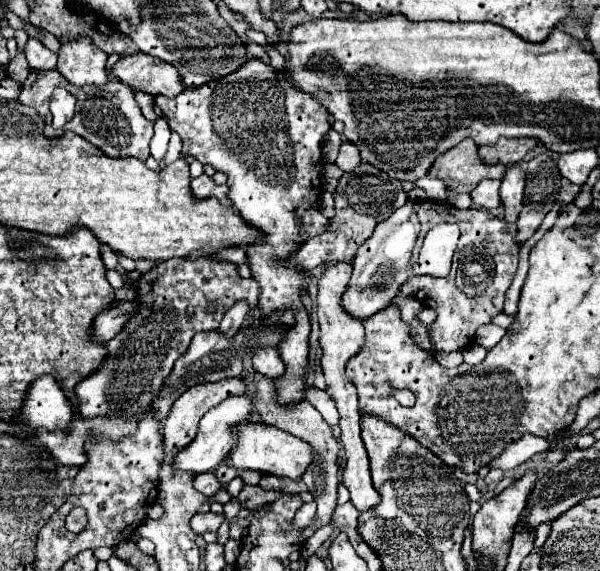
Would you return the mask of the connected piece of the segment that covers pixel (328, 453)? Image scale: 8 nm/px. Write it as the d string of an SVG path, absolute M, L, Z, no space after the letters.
M254 373L254 383L256 383L254 407L262 415L262 419L268 425L276 425L276 427L280 427L280 429L292 433L294 437L298 437L298 439L302 439L302 441L312 445L312 449L314 449L314 463L306 469L302 481L306 483L306 487L312 493L314 501L318 503L318 525L330 523L330 519L334 515L334 507L338 505L336 497L338 497L338 485L340 485L340 481L338 481L338 463L336 463L340 447L338 447L338 441L332 437L330 425L322 419L322 415L308 401L302 401L298 405L288 405L288 407L278 405L276 393L274 393L274 383L272 383L270 377Z

